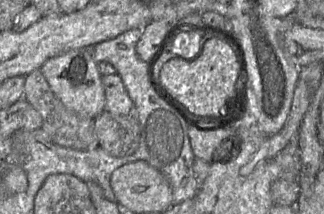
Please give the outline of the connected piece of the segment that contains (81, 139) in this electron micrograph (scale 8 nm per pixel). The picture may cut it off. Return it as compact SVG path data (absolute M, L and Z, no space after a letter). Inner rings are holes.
M40 69L25 76L24 97L41 114L43 120L41 128L55 144L75 150L93 150L99 147L95 119L82 116L67 108L53 93Z

